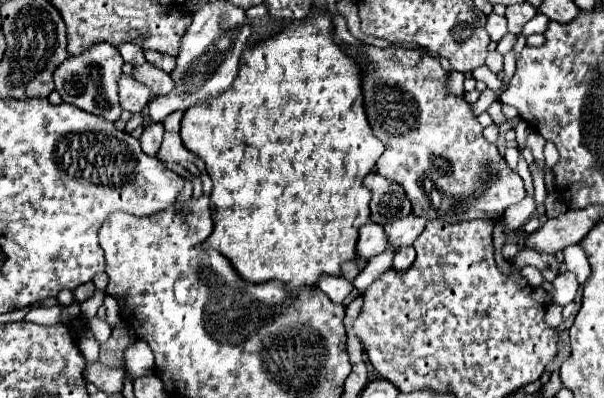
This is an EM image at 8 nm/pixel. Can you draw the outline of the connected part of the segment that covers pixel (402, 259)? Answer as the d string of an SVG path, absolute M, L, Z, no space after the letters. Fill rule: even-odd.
M409 245L409 247L399 247L395 251L395 259L393 259L393 269L397 271L403 271L403 269L409 269L409 265L413 265L415 261L415 249Z

